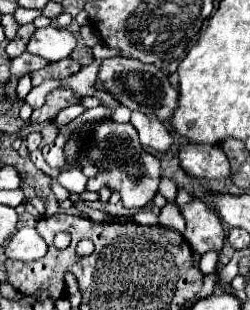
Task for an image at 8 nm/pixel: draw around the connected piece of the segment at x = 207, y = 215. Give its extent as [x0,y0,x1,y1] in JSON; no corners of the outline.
[181,199,225,255]

